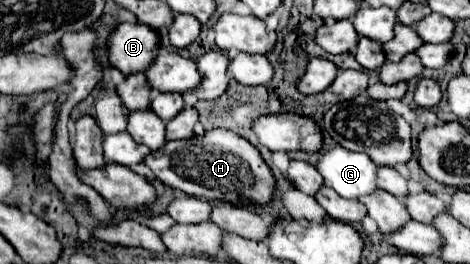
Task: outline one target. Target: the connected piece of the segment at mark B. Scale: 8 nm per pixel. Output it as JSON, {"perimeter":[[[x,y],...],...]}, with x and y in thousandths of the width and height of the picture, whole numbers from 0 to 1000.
{"perimeter":[[[255,91],[230,152],[238,242],[264,280],[294,280],[323,250],[336,205],[336,129],[306,91]]]}

